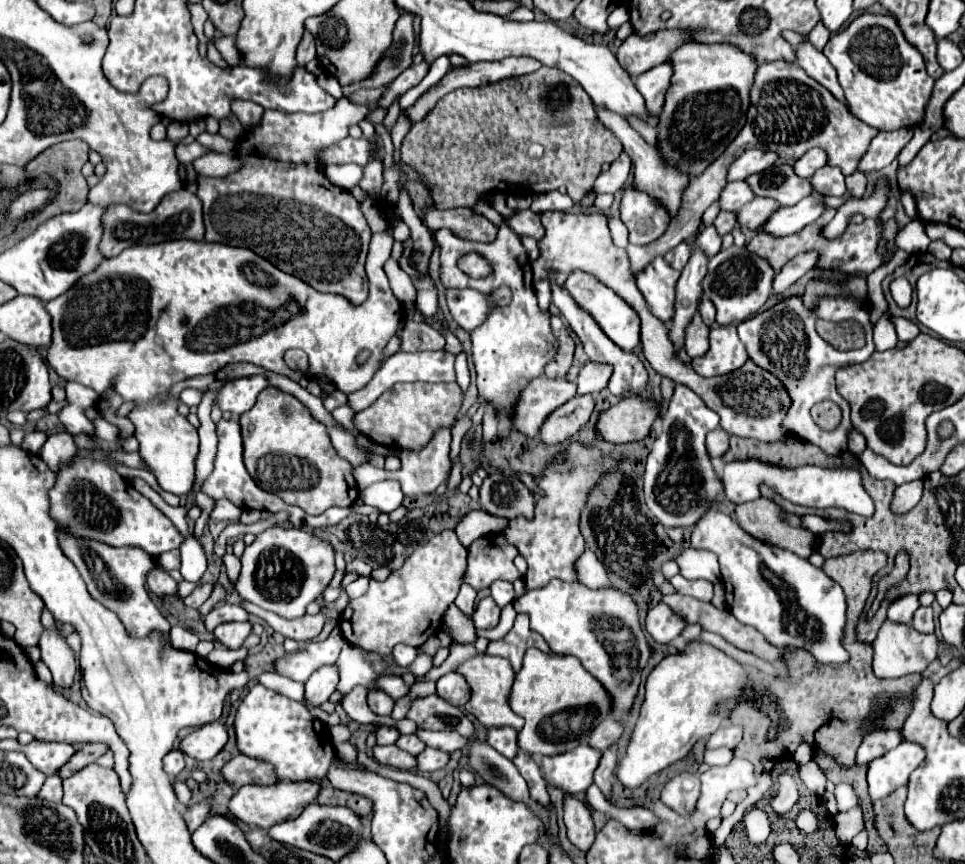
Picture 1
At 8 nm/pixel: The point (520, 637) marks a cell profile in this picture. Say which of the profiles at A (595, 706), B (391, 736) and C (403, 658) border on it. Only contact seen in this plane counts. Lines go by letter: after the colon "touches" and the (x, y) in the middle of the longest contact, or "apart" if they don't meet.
A: touches (525, 652)
B: apart
C: apart

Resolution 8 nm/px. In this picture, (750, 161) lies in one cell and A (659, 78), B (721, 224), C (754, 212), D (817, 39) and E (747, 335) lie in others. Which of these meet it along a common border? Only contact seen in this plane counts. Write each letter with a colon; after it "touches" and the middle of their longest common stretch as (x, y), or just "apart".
A: apart
B: apart
C: apart
D: apart
E: apart

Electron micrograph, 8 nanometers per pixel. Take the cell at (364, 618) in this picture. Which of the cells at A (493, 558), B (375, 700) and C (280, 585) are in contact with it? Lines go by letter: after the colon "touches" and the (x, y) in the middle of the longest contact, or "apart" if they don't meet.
A: touches (466, 565)
B: apart
C: apart

